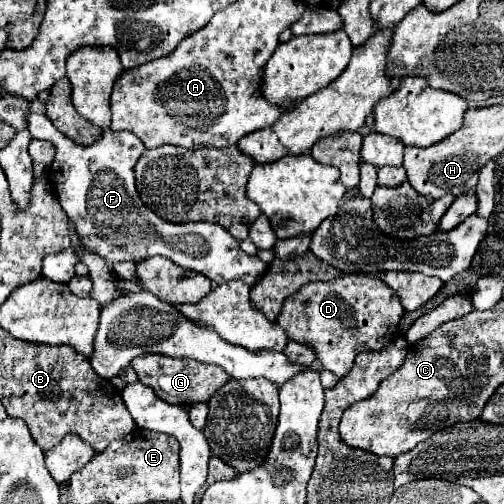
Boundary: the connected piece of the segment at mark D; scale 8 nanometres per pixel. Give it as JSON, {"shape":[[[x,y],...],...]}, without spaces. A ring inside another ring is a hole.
{"shape":[[[343,273],[327,283],[309,283],[301,287],[285,301],[277,323],[289,339],[311,345],[323,369],[337,377],[345,377],[357,353],[379,351],[399,335],[397,325],[403,313],[405,309],[399,297],[383,281],[371,275]]]}

